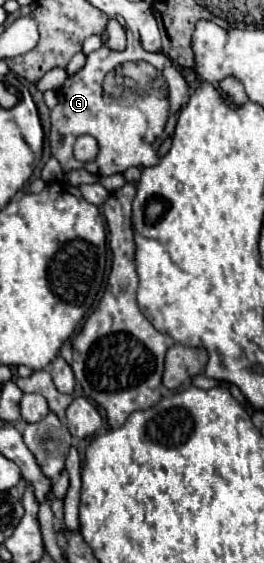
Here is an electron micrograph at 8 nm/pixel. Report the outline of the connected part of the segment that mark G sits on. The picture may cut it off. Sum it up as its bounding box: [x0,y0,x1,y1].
[50,35,188,175]

